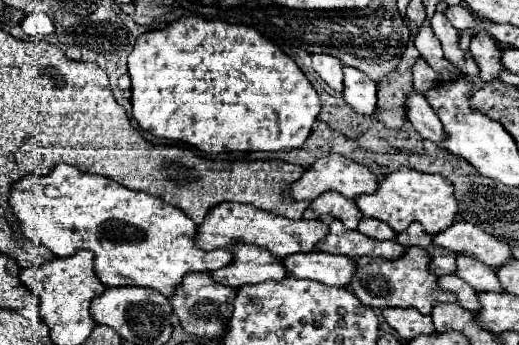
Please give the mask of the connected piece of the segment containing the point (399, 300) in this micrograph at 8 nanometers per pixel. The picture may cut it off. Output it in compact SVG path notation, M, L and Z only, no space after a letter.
M407 247L399 259L375 259L375 257L357 257L357 267L349 289L355 297L369 307L415 307L423 315L429 315L435 303L453 301L451 293L445 293L437 287L437 277L427 271L429 255L419 247Z

